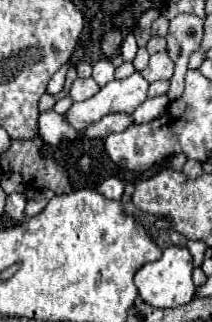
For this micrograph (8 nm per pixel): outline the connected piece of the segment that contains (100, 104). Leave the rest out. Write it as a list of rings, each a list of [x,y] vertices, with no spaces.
[[[134,72],[124,80],[112,80],[96,96],[84,102],[74,102],[74,106],[66,112],[66,120],[80,130],[110,112],[132,114],[148,98],[148,88],[150,82],[144,80],[140,72]]]

